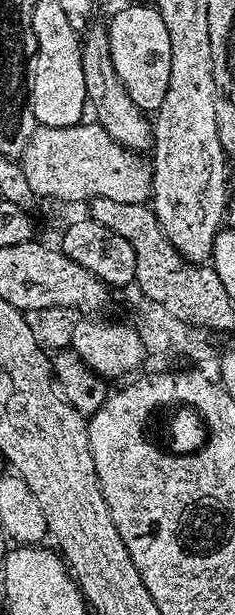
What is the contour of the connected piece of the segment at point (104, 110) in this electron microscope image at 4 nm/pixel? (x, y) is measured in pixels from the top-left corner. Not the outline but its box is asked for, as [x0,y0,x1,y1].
[81,25,153,152]

